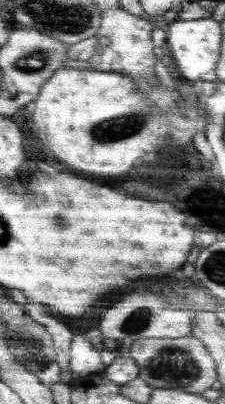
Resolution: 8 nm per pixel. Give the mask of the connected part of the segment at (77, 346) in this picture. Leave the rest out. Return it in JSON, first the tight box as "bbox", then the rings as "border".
{"bbox":[69,335,105,379],"border":[[[73,335],[69,350],[71,379],[83,379],[91,373],[103,374],[105,365],[100,360],[100,350],[92,346],[91,341],[82,335]]]}

